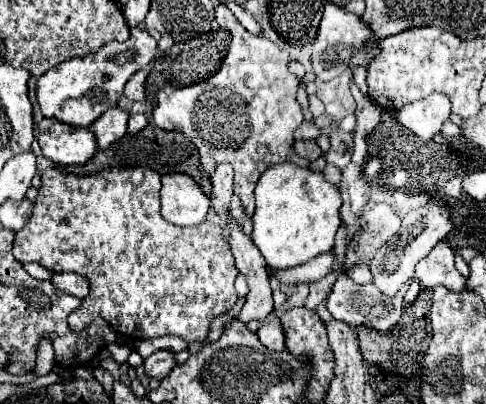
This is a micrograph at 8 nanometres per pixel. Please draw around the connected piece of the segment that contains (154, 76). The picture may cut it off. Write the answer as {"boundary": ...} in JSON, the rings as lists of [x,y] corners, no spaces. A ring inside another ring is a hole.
{"boundary":[[[214,18],[214,22],[230,34],[230,46],[218,72],[204,82],[186,86],[186,46],[184,42],[174,42],[174,46],[162,52],[154,62],[146,80],[148,88],[164,86],[156,96],[158,104],[152,112],[152,120],[162,130],[188,134],[200,152],[202,170],[208,176],[214,174],[220,162],[228,162],[234,168],[234,194],[242,200],[246,216],[252,216],[254,188],[264,170],[284,162],[296,166],[310,164],[292,148],[294,130],[304,122],[302,108],[296,102],[298,78],[288,72],[288,54],[276,44],[248,32],[236,18],[230,22]]]}

